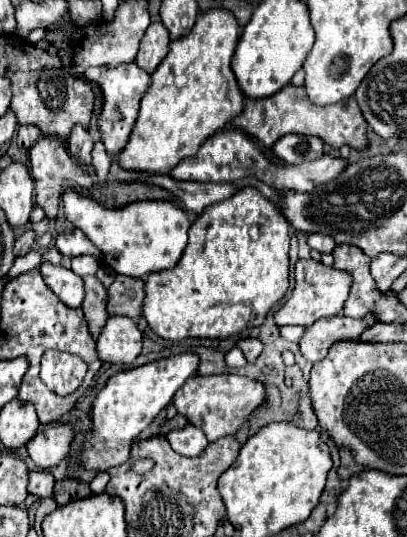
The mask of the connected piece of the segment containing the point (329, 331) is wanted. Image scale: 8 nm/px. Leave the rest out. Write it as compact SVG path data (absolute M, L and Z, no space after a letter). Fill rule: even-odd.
M368 313L362 319L350 319L350 317L328 317L316 321L316 325L306 327L306 333L300 341L300 351L308 361L320 361L326 357L328 349L338 341L358 341L360 335L374 327L378 323L378 317L374 313Z

